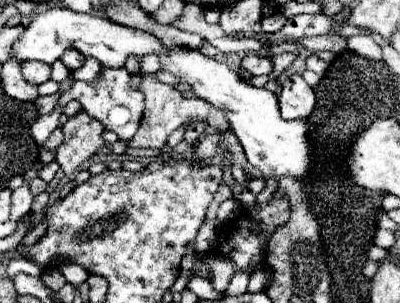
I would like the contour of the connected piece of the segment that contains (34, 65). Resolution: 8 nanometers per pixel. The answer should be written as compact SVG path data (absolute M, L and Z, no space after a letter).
M26 61L22 63L22 75L28 83L40 85L50 79L50 65L40 63L40 61Z

